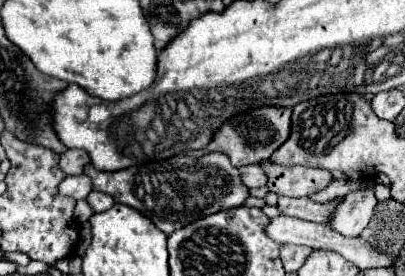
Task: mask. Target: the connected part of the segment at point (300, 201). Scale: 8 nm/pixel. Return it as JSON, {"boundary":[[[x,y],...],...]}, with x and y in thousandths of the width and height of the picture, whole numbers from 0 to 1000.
{"boundary":[[[691,710],[686,717],[686,761],[701,783],[726,783],[726,790],[746,790],[746,797],[800,812],[810,775],[825,761],[825,732],[780,739],[765,717],[756,717],[756,710],[746,710],[746,717]]]}

